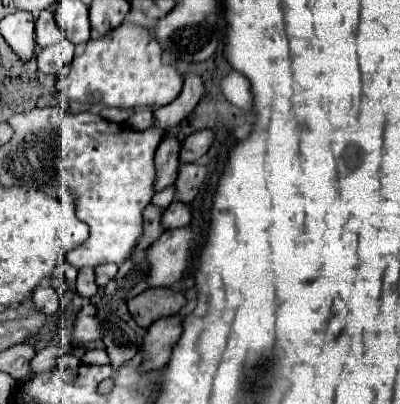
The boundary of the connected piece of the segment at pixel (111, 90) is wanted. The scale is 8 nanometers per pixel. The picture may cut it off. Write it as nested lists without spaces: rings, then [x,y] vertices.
[[[124,21],[104,37],[90,39],[84,53],[74,57],[70,73],[58,81],[58,91],[70,101],[102,103],[118,109],[168,105],[182,91],[182,77],[176,69],[162,65],[162,47],[150,35],[148,29]]]

